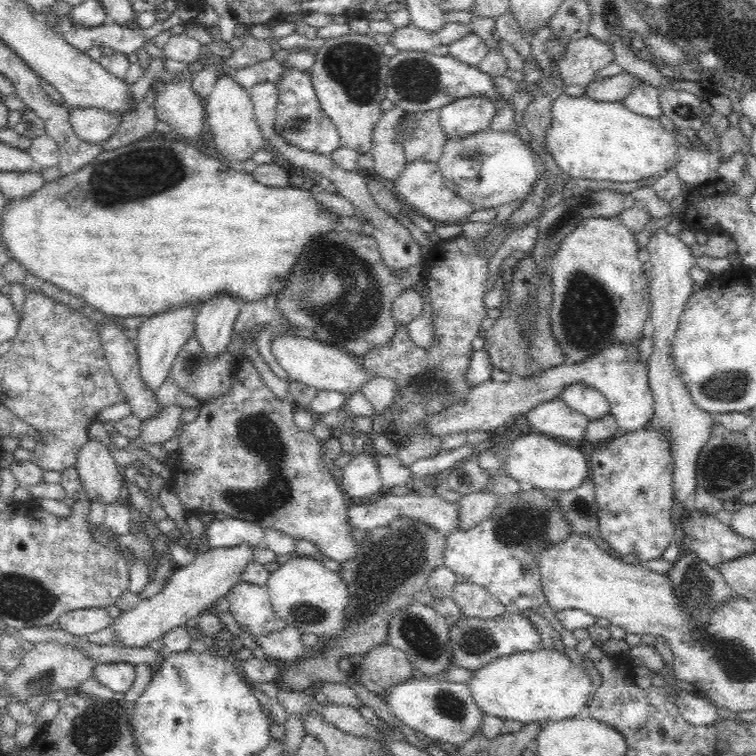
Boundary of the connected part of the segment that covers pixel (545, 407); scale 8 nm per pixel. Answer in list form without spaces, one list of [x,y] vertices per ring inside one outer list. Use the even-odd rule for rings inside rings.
[[[552,400],[536,406],[525,417],[532,428],[546,437],[562,438],[562,440],[584,439],[590,420],[571,410],[562,400]]]

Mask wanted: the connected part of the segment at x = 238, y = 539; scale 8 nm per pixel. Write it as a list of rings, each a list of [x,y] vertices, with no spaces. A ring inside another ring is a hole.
[[[238,518],[215,520],[208,524],[203,541],[205,548],[232,548],[238,545],[264,545],[265,529]]]

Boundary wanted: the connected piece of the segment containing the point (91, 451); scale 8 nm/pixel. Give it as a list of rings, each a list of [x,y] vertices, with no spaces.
[[[88,440],[74,464],[80,485],[88,493],[88,502],[102,502],[106,506],[117,503],[125,481],[108,447],[98,440]]]

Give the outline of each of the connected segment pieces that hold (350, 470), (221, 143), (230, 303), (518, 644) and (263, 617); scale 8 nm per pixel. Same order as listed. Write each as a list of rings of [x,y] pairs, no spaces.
[[[373,452],[347,457],[342,460],[342,469],[343,476],[339,485],[349,500],[372,500],[386,491],[381,484]]]
[[[230,73],[216,79],[212,92],[204,103],[204,113],[204,121],[208,124],[216,148],[228,162],[251,159],[256,150],[263,148],[263,136],[256,122],[251,93],[238,84]]]
[[[220,293],[201,305],[196,316],[194,337],[202,344],[206,355],[215,355],[226,349],[232,338],[232,326],[244,302],[228,293]]]
[[[508,611],[490,620],[461,617],[450,628],[450,644],[453,647],[452,663],[471,671],[488,666],[488,663],[501,657],[543,649],[539,630],[518,611]]]
[[[238,583],[225,598],[230,603],[229,613],[250,634],[264,636],[276,630],[284,630],[287,624],[276,616],[266,586]]]

